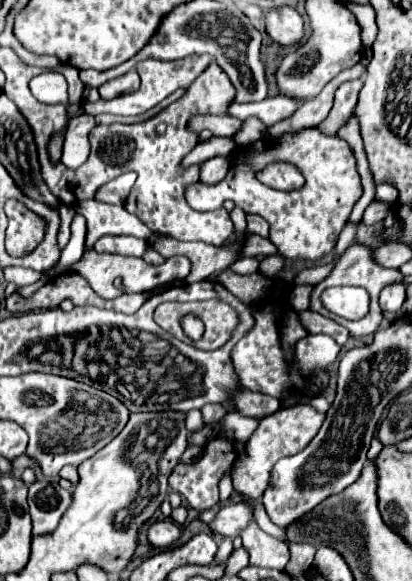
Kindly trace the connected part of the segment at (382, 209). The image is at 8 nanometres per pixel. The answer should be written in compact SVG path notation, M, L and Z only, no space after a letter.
M372 200L370 206L366 208L364 212L364 218L362 218L362 224L374 224L374 222L380 222L388 216L388 212L392 212L392 204L388 202L380 202L380 200Z

